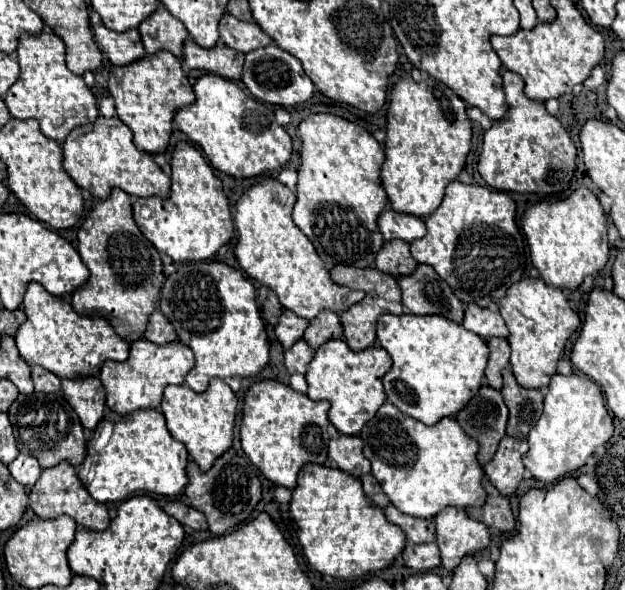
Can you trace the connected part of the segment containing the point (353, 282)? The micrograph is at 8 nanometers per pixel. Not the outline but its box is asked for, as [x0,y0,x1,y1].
[332,265,404,351]

